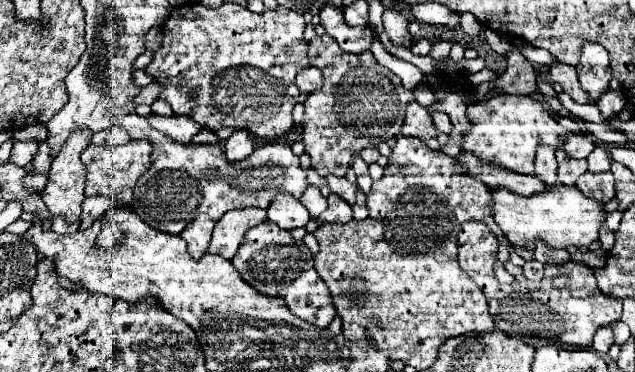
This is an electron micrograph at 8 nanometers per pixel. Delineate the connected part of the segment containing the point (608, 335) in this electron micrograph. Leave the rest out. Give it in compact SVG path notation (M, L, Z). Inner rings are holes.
M601 327L597 333L595 333L595 339L593 339L593 349L601 355L607 355L609 347L613 345L613 331L611 327Z

